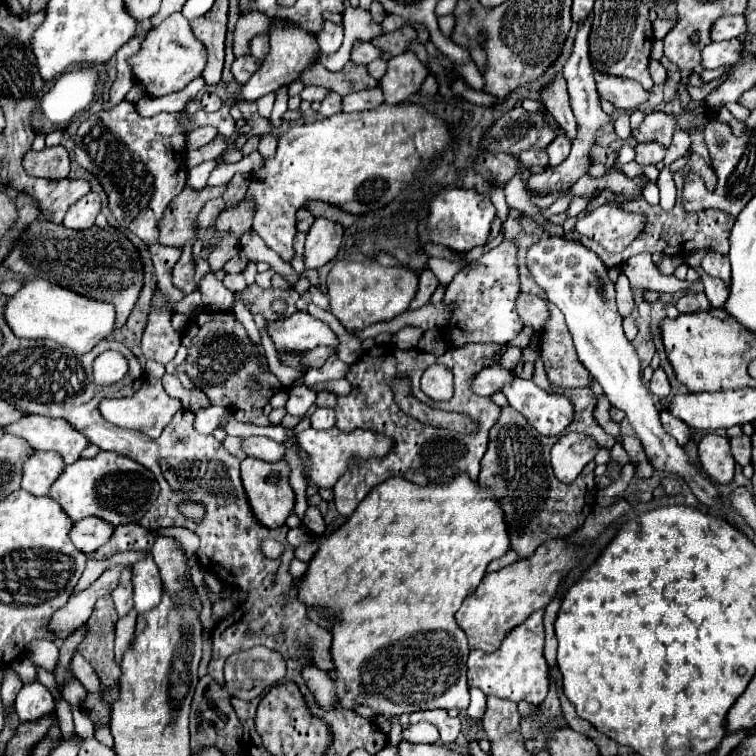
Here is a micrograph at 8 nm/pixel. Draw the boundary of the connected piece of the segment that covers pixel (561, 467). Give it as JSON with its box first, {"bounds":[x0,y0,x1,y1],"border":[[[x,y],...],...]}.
{"bounds":[550,433,600,483],"border":[[[566,433],[566,435],[562,435],[558,439],[558,443],[552,447],[552,461],[550,461],[556,479],[562,481],[562,483],[572,483],[580,475],[580,471],[594,459],[598,449],[600,447],[596,447],[596,441],[588,435],[584,435],[584,433]]]}

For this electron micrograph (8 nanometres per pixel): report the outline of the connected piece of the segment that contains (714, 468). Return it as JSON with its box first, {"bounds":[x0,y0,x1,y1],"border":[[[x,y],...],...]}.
{"bounds":[698,435,734,485],"border":[[[706,435],[698,445],[700,465],[708,477],[712,477],[720,485],[728,485],[734,479],[734,459],[730,453],[728,437],[724,435]]]}

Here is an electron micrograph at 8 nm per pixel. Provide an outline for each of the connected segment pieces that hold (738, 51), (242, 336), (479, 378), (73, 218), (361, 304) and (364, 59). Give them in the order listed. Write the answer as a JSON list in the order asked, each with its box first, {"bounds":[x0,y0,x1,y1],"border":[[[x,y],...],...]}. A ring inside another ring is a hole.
[{"bounds":[700,39,744,69],"border":[[[728,39],[720,43],[710,43],[702,51],[700,65],[706,69],[718,69],[720,65],[734,65],[744,51],[744,45],[738,39]]]},{"bounds":[182,311,282,411],"border":[[[202,311],[188,323],[188,329],[182,339],[184,347],[188,349],[188,357],[182,363],[182,369],[190,377],[196,389],[202,389],[204,395],[214,405],[224,405],[230,409],[252,411],[254,399],[270,399],[272,393],[282,389],[280,381],[274,373],[264,373],[258,365],[256,345],[250,341],[246,329],[232,313],[216,313],[216,311]],[[248,377],[256,377],[262,385],[258,391],[250,391],[244,387]]]},{"bounds":[472,365,516,397],"border":[[[492,365],[484,371],[480,371],[480,375],[476,375],[476,379],[472,381],[472,389],[476,391],[476,395],[492,397],[494,393],[502,393],[502,387],[506,383],[512,383],[514,377],[516,377],[514,371],[504,369],[500,365]]]},{"bounds":[62,191,100,231],"border":[[[90,191],[88,195],[84,195],[82,199],[78,199],[66,211],[66,217],[64,217],[62,225],[66,229],[84,231],[84,229],[90,229],[94,225],[94,219],[96,219],[98,213],[100,213],[100,197],[98,197],[98,193]]]},{"bounds":[326,253,418,333],"border":[[[358,253],[352,257],[352,261],[348,255],[334,263],[326,279],[326,289],[330,297],[330,313],[338,317],[348,333],[354,333],[372,323],[390,321],[404,313],[418,291],[418,277],[408,267],[382,267],[370,259],[364,261],[364,257]]]},{"bounds":[350,43,380,65],"border":[[[362,43],[362,45],[358,45],[358,47],[352,49],[350,61],[352,63],[360,63],[360,65],[368,65],[370,61],[374,61],[378,57],[380,57],[380,51],[372,43]]]}]

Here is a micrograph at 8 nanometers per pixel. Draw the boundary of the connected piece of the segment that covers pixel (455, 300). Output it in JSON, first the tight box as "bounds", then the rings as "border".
{"bounds":[440,241,524,347],"border":[[[502,241],[496,249],[490,249],[482,257],[470,261],[448,285],[444,293],[444,303],[452,309],[452,315],[440,337],[450,347],[464,347],[466,343],[510,343],[524,323],[516,313],[516,297],[520,293],[520,279],[516,267],[514,241]]]}

